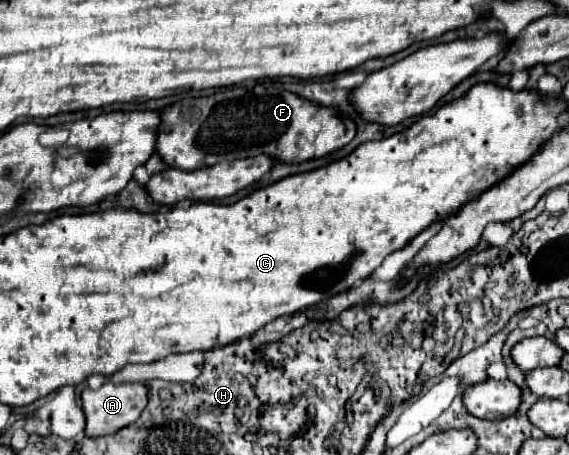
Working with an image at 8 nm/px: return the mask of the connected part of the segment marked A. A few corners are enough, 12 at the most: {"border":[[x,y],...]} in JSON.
{"border":[[144,384],[82,390],[86,434],[132,424],[148,404]]}

